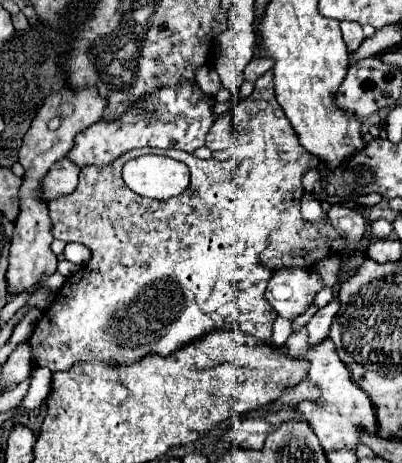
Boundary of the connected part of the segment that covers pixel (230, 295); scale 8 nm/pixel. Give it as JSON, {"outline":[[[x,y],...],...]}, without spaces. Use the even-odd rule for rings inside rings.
{"outline":[[[268,70],[264,76],[260,76],[256,80],[256,88],[254,92],[240,100],[240,104],[234,110],[234,124],[236,124],[236,136],[238,136],[238,144],[230,148],[230,158],[226,162],[218,162],[218,160],[198,160],[194,158],[194,154],[182,152],[182,150],[160,150],[160,148],[140,148],[140,150],[132,150],[126,152],[124,156],[120,156],[118,160],[114,160],[110,166],[106,168],[98,168],[98,166],[86,166],[80,170],[80,182],[78,188],[68,194],[62,196],[58,200],[52,200],[48,204],[50,210],[50,220],[52,220],[52,236],[60,238],[64,242],[80,242],[84,246],[88,246],[92,250],[92,258],[90,258],[90,270],[80,270],[66,280],[66,284],[60,288],[60,292],[56,294],[56,300],[52,302],[52,306],[48,308],[48,312],[44,310],[40,320],[34,326],[32,336],[28,338],[30,348],[32,348],[32,360],[36,362],[36,366],[46,366],[52,372],[58,370],[68,370],[74,364],[82,364],[88,360],[100,360],[100,362],[114,362],[114,364],[132,364],[148,354],[158,354],[158,356],[170,356],[172,352],[184,348],[186,344],[200,340],[202,336],[206,336],[208,332],[218,330],[240,330],[244,334],[254,336],[256,340],[260,340],[262,344],[272,346],[272,324],[276,320],[276,310],[264,300],[264,290],[268,280],[272,278],[272,272],[276,272],[276,268],[314,268],[314,264],[318,260],[324,260],[332,254],[340,254],[342,250],[346,250],[346,244],[342,240],[340,230],[336,230],[330,220],[318,220],[318,222],[306,222],[300,214],[300,200],[304,196],[304,188],[302,188],[302,178],[310,168],[318,168],[320,160],[316,156],[312,156],[310,152],[304,152],[304,148],[298,144],[298,136],[292,130],[292,126],[288,124],[288,118],[284,116],[284,110],[280,108],[280,104],[276,102],[274,96],[274,84],[272,84],[272,70]],[[142,154],[162,154],[174,160],[182,160],[188,168],[190,168],[190,184],[188,188],[176,196],[176,198],[168,198],[168,200],[152,200],[152,198],[142,198],[138,194],[134,194],[130,188],[126,188],[122,179],[122,166]]]}

